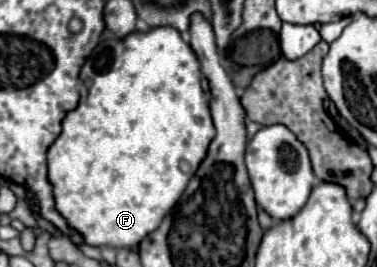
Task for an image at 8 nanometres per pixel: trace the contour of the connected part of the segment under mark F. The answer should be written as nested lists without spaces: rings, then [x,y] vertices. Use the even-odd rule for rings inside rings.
[[[154,27],[148,33],[130,33],[124,39],[106,39],[92,51],[92,55],[86,59],[86,63],[80,71],[80,103],[62,121],[62,133],[48,149],[48,157],[46,157],[48,181],[52,183],[56,211],[66,219],[70,229],[74,229],[78,235],[82,235],[86,245],[114,247],[114,249],[134,247],[140,243],[140,239],[144,239],[144,235],[152,233],[160,225],[164,215],[178,203],[180,195],[184,193],[184,187],[196,173],[198,165],[202,163],[204,155],[207,154],[210,141],[214,139],[212,109],[208,107],[208,103],[210,106],[210,99],[212,99],[210,90],[209,94],[206,99],[204,91],[200,87],[200,65],[198,65],[194,51],[190,49],[188,43],[182,41],[180,33],[172,27]]]

